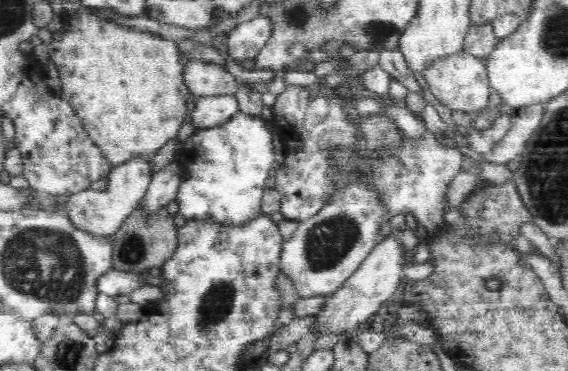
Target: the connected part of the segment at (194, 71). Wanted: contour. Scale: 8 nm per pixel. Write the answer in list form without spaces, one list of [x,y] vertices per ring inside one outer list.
[[[190,58],[183,71],[185,85],[197,98],[234,95],[240,88],[237,79],[217,63]]]

